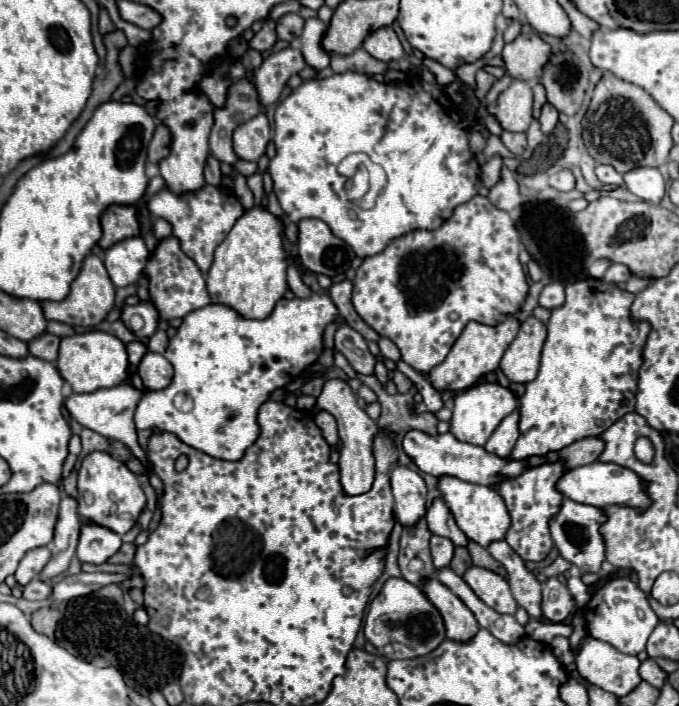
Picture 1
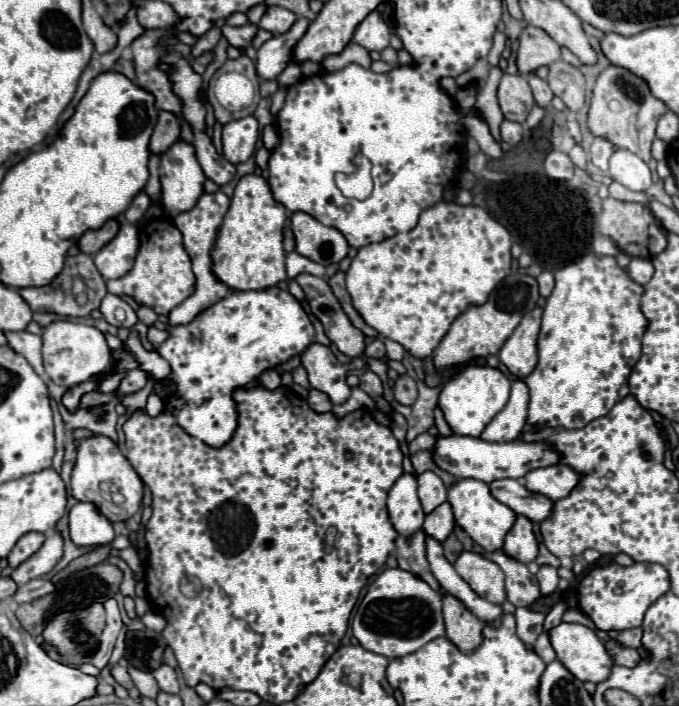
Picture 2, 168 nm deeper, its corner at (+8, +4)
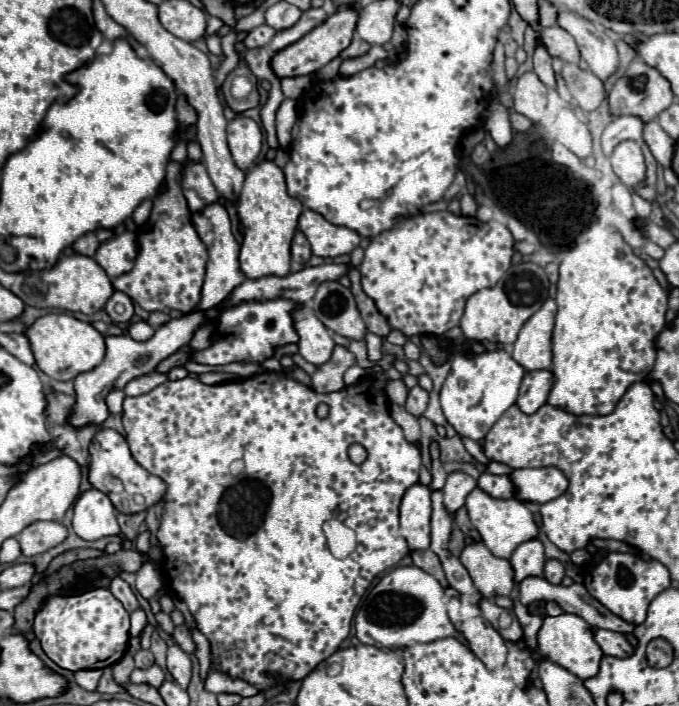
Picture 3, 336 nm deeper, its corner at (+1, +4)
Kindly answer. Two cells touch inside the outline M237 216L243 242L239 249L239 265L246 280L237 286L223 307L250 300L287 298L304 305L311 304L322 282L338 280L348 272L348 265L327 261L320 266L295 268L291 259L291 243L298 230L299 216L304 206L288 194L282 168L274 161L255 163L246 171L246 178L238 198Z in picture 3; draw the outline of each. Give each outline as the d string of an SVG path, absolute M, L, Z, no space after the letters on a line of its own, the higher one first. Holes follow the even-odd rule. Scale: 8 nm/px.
M267 159L252 165L246 171L237 202L237 216L243 236L238 259L243 275L251 280L258 280L265 276L283 277L290 274L294 270L291 243L298 230L298 220L304 206L288 194L282 168Z
M327 261L320 266L313 267L301 267L295 268L287 276L265 276L264 278L259 278L258 280L251 280L246 278L241 285L237 286L235 290L231 293L231 297L224 303L223 307L232 306L235 304L240 304L241 302L250 300L272 300L272 298L287 298L288 300L295 301L304 305L311 304L313 296L317 288L322 282L328 282L329 280L338 280L341 276L348 272L348 265L335 264Z

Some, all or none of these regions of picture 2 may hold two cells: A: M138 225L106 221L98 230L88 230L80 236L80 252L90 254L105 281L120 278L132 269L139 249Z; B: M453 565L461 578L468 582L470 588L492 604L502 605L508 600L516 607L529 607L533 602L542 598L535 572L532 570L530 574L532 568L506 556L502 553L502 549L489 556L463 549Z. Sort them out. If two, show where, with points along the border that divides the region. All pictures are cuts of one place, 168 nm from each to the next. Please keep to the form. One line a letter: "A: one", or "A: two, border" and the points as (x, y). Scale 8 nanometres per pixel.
A: two, border (120, 222), (115, 235), (92, 256)
B: two, border (487, 556), (503, 572), (507, 599)

